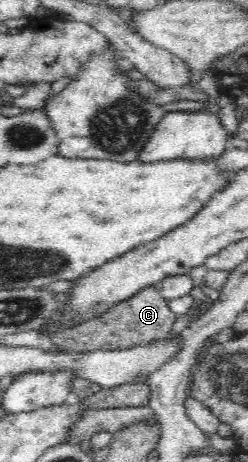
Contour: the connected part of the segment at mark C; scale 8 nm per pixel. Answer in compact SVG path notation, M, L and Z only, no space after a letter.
M152 287L140 292L133 300L122 304L113 312L98 317L96 321L90 320L89 323L78 324L76 328L56 332L52 340L60 349L72 351L130 349L134 345L166 337L178 317L180 315L170 308L169 301L163 299Z

